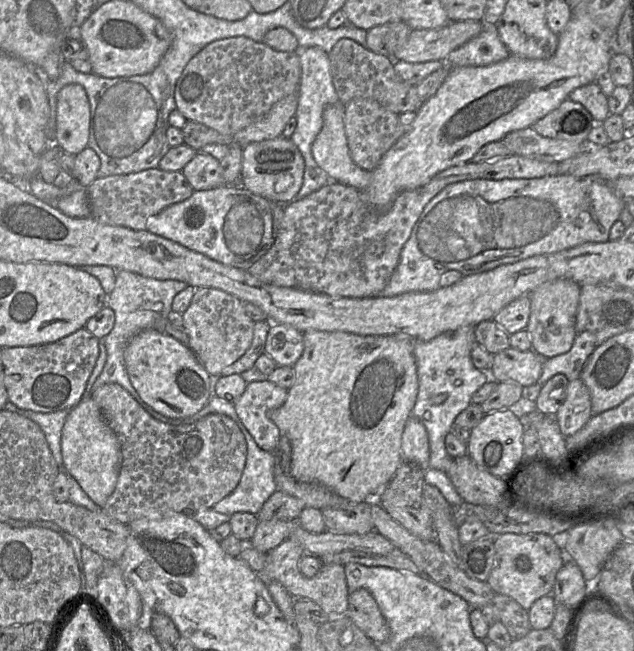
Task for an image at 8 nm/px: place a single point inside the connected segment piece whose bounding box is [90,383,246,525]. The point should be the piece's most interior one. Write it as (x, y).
(164, 469)

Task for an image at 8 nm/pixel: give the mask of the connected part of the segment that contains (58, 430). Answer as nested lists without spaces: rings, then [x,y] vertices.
[[[9,401],[5,404],[4,409],[15,412],[38,424],[45,435],[49,449],[59,467],[59,471],[61,469],[65,470],[61,453],[61,435],[65,419],[71,409],[51,413],[34,412],[20,409]]]

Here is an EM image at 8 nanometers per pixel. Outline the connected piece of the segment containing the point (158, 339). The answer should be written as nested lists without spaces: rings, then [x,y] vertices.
[[[155,329],[137,333],[124,351],[129,379],[140,397],[156,412],[169,418],[196,414],[213,395],[213,377],[187,345]]]

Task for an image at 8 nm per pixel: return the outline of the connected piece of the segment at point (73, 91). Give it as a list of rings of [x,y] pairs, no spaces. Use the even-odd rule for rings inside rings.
[[[68,84],[57,95],[56,144],[71,155],[79,154],[88,145],[90,105],[80,84]]]

